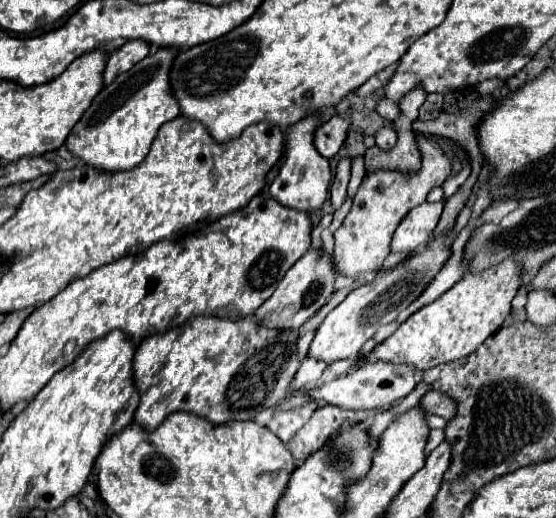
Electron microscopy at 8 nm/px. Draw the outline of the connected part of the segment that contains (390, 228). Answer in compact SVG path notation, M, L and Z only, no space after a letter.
M416 136L416 146L422 156L422 168L418 172L400 172L400 170L374 170L368 172L352 200L352 208L344 218L342 226L334 232L334 268L340 276L356 276L360 272L376 272L382 268L388 252L394 230L400 220L414 206L426 202L426 196L432 188L442 186L452 172L452 158L444 148L430 140L428 136Z

